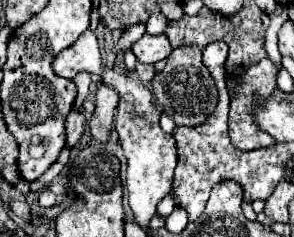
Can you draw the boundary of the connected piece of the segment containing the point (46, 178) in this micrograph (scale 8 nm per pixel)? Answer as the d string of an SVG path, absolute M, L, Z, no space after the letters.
M65 147L57 159L57 161L36 181L31 183L30 190L33 192L40 191L46 187L67 165L70 157L70 148Z

